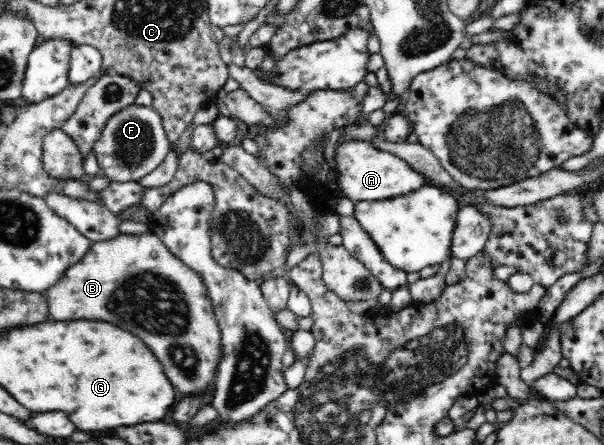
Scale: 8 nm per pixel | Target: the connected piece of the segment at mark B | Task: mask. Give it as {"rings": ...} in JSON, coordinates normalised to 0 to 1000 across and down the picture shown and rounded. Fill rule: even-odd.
{"rings":[[[248,517],[199,524],[180,537],[152,544],[147,564],[131,582],[131,591],[113,600],[76,658],[81,670],[79,717],[164,717],[190,726],[200,739],[227,753],[270,820],[270,834],[285,861],[293,897],[310,888],[329,888],[353,870],[351,843],[363,816],[366,746],[343,643],[326,609],[301,591],[300,582],[268,546],[267,535]]]}

